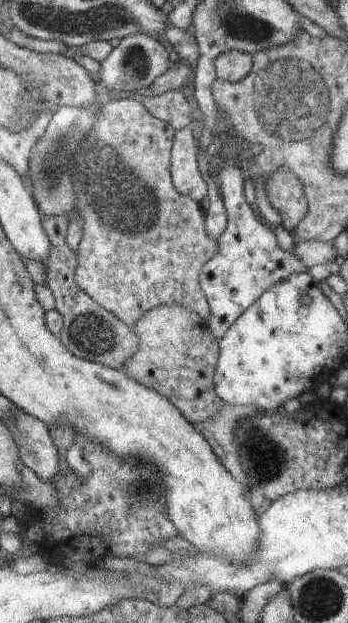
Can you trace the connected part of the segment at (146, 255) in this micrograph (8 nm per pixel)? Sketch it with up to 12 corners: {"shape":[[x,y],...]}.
{"shape":[[112,99],[68,159],[76,282],[132,329],[210,309],[176,131]]}

